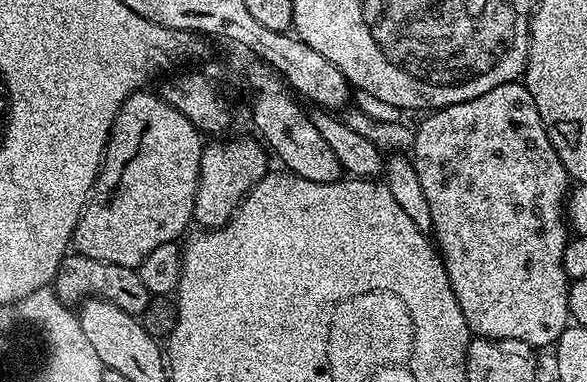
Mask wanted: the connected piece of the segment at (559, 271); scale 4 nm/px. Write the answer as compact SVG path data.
M523 82L503 83L494 89L490 89L490 93L482 93L482 97L474 97L470 101L462 101L458 105L441 107L431 113L425 114L421 119L424 120L421 121L420 128L417 126L414 131L415 139L410 148L410 158L414 165L414 169L418 173L418 182L422 184L422 190L426 192L426 201L430 205L430 217L432 218L431 234L434 236L435 246L438 248L439 254L443 258L444 268L450 277L450 285L454 289L454 297L458 297L458 305L462 309L462 317L466 317L466 325L468 326L469 332L471 332L473 336L482 339L513 339L514 341L526 341L537 349L543 349L547 343L548 346L555 344L556 340L560 338L561 333L570 326L570 320L568 318L568 284L570 280L562 266L562 253L566 249L566 245L570 238L570 224L566 218L566 200L570 194L570 176L568 170L562 165L562 161L558 157L558 153L554 149L554 145L550 141L550 137L542 125L542 117L538 117L538 105L534 105L534 97L530 97L530 93Z

